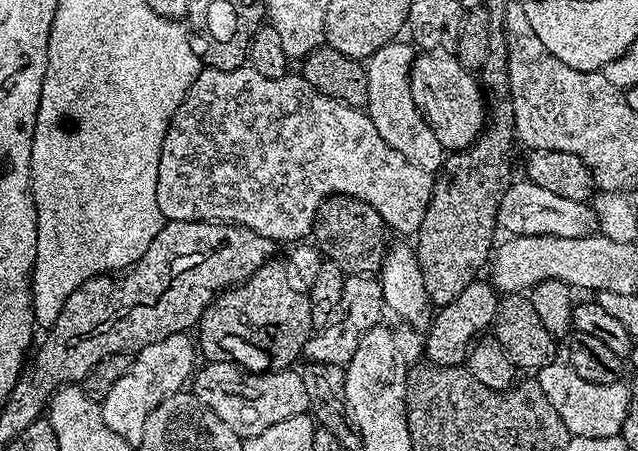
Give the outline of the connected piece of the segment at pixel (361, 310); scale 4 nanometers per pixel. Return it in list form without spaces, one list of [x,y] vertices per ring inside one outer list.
[[[351,274],[343,281],[341,302],[333,310],[330,320],[327,321],[323,332],[308,343],[305,356],[313,364],[337,364],[346,366],[353,358],[353,350],[357,350],[359,339],[371,328],[380,323],[379,315],[384,315],[383,287],[378,279],[371,274]]]

